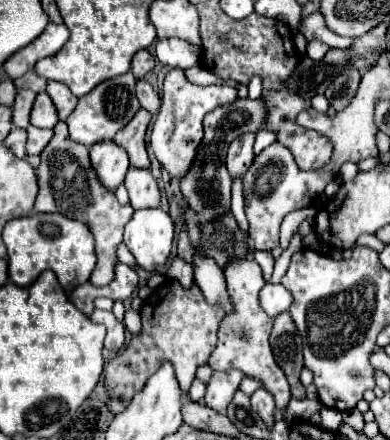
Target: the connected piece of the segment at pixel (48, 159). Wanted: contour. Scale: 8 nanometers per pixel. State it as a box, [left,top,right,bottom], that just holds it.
[34,122,134,286]

